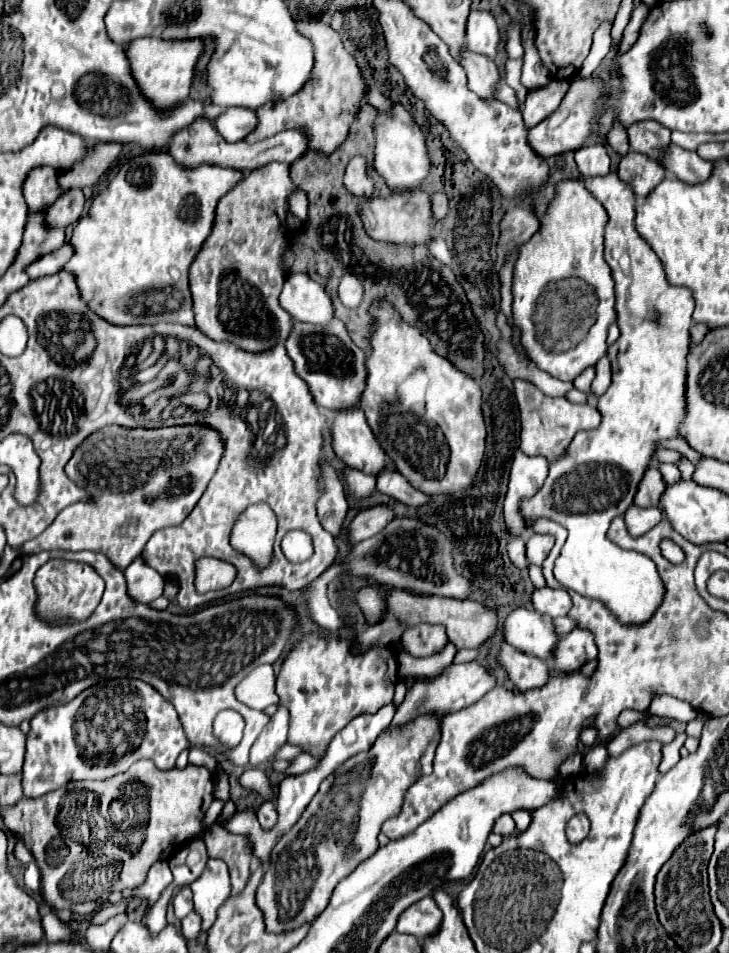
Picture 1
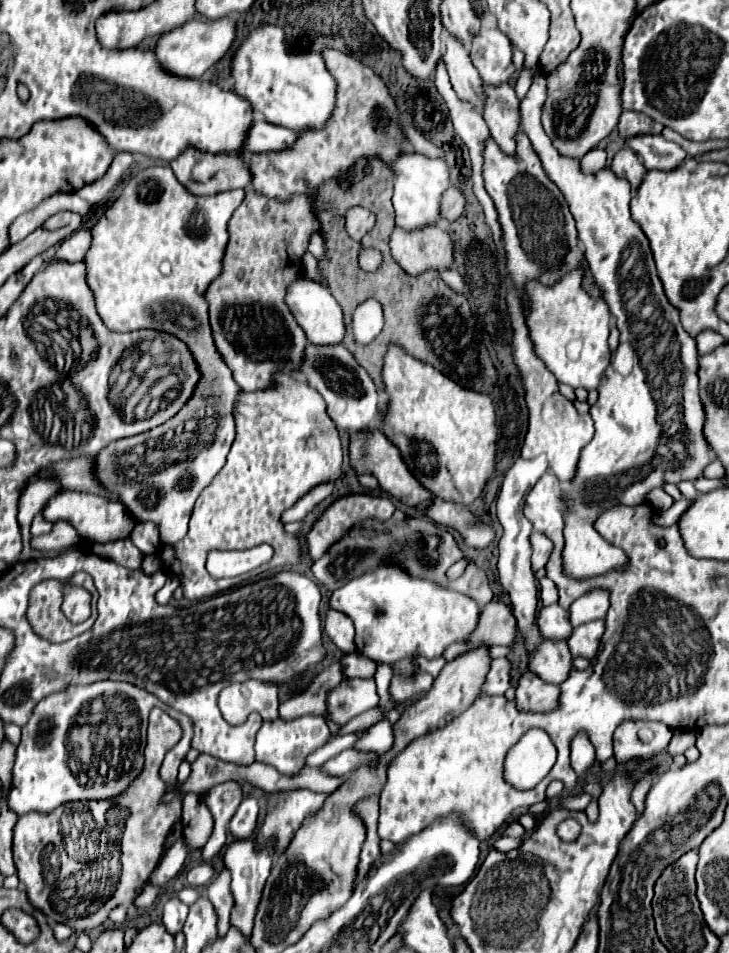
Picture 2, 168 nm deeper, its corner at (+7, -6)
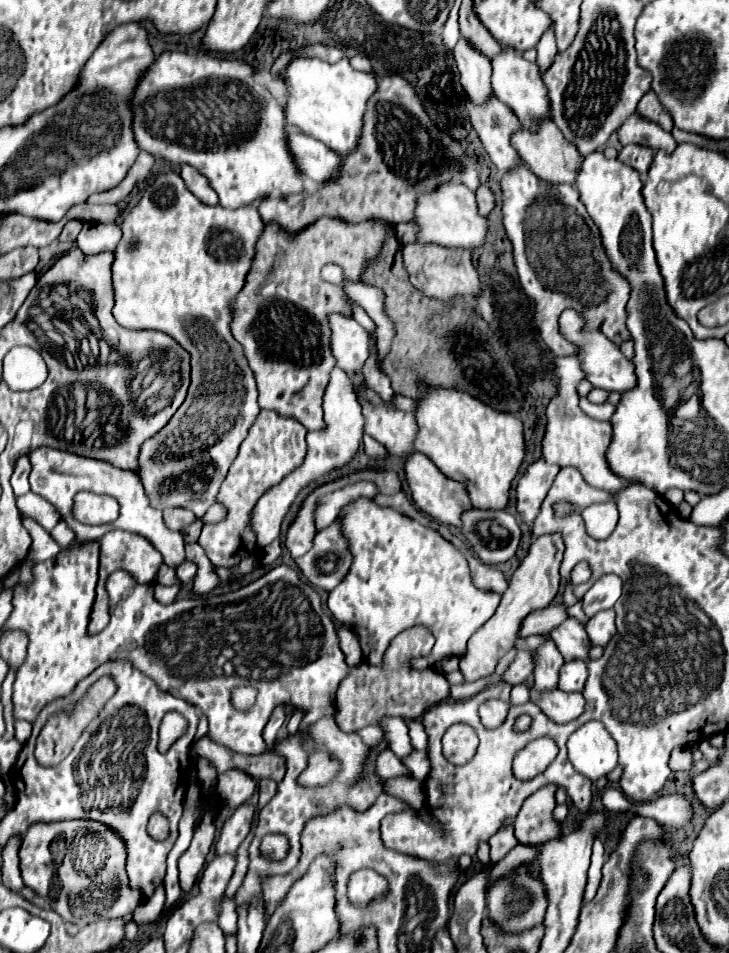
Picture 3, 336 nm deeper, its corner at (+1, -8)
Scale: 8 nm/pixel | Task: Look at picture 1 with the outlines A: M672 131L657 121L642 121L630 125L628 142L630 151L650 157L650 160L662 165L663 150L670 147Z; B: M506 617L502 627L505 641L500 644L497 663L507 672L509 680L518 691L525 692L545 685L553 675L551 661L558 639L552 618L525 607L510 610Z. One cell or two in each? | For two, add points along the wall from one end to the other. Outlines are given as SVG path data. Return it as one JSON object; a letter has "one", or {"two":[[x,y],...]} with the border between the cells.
{"A":"one","B":{"two":[[504,641],[525,653],[535,655],[550,662]]}}

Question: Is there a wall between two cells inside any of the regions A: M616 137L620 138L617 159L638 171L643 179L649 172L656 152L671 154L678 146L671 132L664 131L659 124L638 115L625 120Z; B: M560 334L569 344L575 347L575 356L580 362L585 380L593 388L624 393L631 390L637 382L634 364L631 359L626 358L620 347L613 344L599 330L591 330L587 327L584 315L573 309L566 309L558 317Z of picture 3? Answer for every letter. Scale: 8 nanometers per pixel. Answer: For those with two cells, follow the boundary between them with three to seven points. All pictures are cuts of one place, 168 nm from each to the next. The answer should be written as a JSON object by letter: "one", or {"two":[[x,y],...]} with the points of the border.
{"A":{"two":[[620,146],[635,143],[647,146],[654,153]]},"B":"one"}

